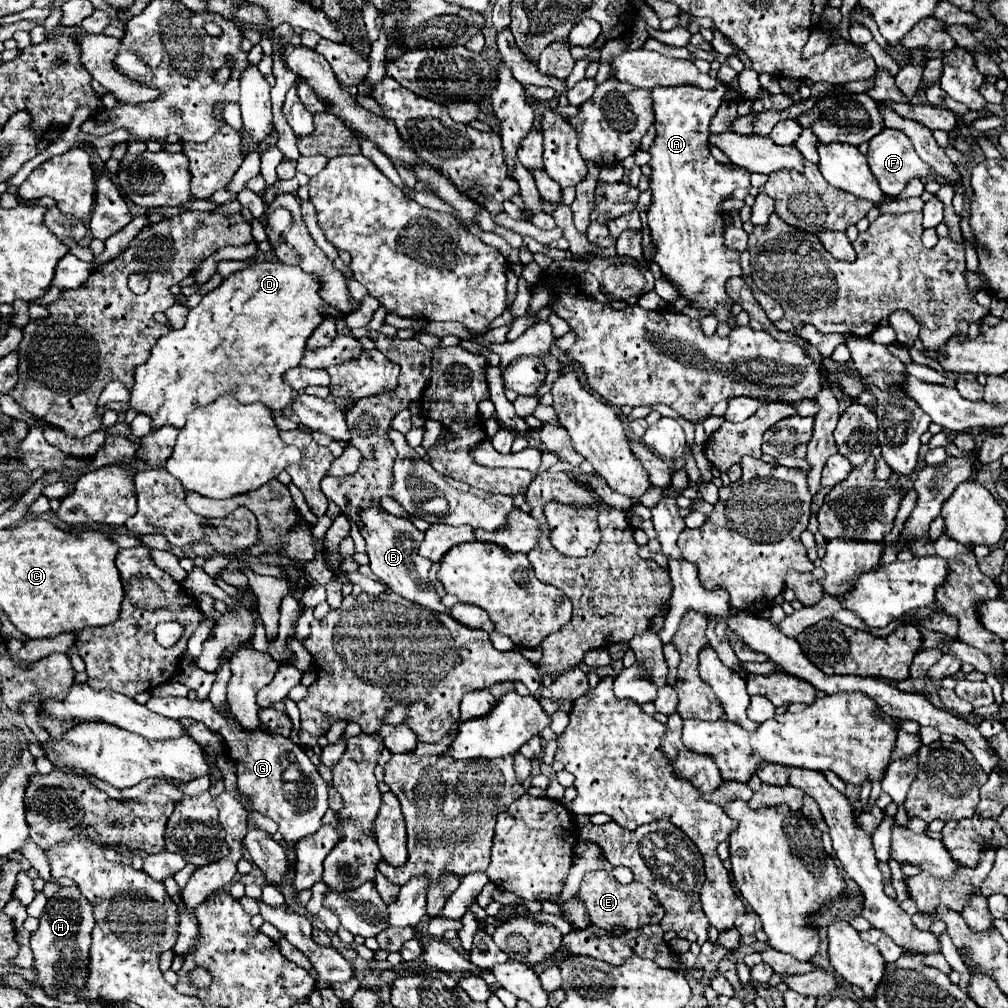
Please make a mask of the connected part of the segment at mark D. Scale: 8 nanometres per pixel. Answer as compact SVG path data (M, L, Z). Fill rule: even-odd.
M252 260L252 266L248 270L230 274L216 290L208 292L198 308L190 310L184 328L170 330L168 334L160 336L146 364L134 370L130 400L108 402L106 410L114 410L116 414L126 414L128 410L146 414L152 418L152 430L158 430L162 426L184 428L188 412L200 406L208 406L218 396L230 392L236 396L238 402L262 402L270 410L284 410L294 396L290 384L284 382L284 372L300 364L300 356L304 354L308 336L324 320L318 312L326 312L340 320L340 314L322 302L318 290L318 280L312 274L302 272L298 266Z

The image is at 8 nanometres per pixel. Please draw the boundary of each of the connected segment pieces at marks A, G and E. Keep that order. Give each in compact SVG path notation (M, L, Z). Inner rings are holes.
M718 84L714 92L692 88L692 86L676 86L676 88L654 88L652 90L652 108L656 116L656 140L648 148L652 176L650 176L650 190L652 190L652 204L648 210L648 228L654 250L654 262L660 270L670 276L680 286L680 296L690 298L694 308L708 308L720 322L726 322L732 298L728 298L724 284L732 276L742 276L740 268L740 252L728 248L724 244L724 212L720 204L730 198L730 194L744 184L750 184L750 172L744 168L736 168L734 164L720 164L708 148L708 126L714 118L722 96L728 90Z
M150 698L146 702L146 708L168 716L168 718L194 718L204 722L212 732L220 734L226 742L228 748L228 758L234 762L236 770L238 770L238 786L240 792L252 796L254 808L272 818L278 824L278 832L284 836L286 842L296 844L300 838L314 834L320 826L322 826L322 816L328 810L328 784L322 780L322 776L318 774L316 766L310 762L310 758L306 756L306 752L302 748L298 748L290 738L284 736L270 736L264 730L254 730L254 732L246 732L238 726L238 722L230 716L230 718L222 718L216 708L206 700L188 700L188 698ZM290 782L296 782L300 788L300 794L292 796L286 786Z
M602 870L590 872L590 874L584 876L584 880L582 880L582 892L578 896L586 904L592 924L596 924L602 930L612 930L614 926L622 926L626 930L642 928L642 926L650 924L652 918L656 918L656 920L662 918L660 902L656 900L656 896L652 894L652 890L644 888L638 882L622 886L612 874L602 872Z

